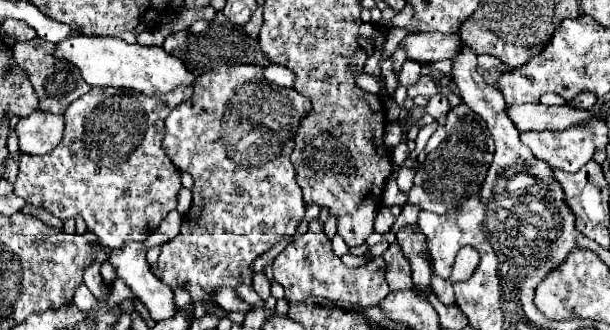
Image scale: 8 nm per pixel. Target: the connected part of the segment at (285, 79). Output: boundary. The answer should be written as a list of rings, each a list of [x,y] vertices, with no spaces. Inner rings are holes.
[[[269,64],[265,68],[265,78],[267,78],[267,82],[273,82],[273,84],[279,84],[279,86],[285,86],[285,88],[291,88],[295,74],[291,70],[287,70],[285,66]]]

